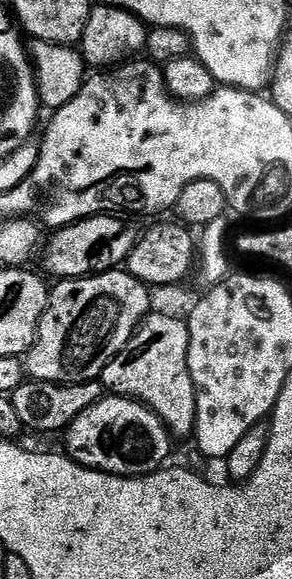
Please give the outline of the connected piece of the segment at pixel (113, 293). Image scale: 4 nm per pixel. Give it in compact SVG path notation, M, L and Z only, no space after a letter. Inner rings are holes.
M122 268L92 273L90 277L63 279L56 285L59 286L50 290L47 310L43 312L35 341L25 354L26 376L54 385L76 385L102 378L104 367L125 348L135 330L152 312L152 290Z

